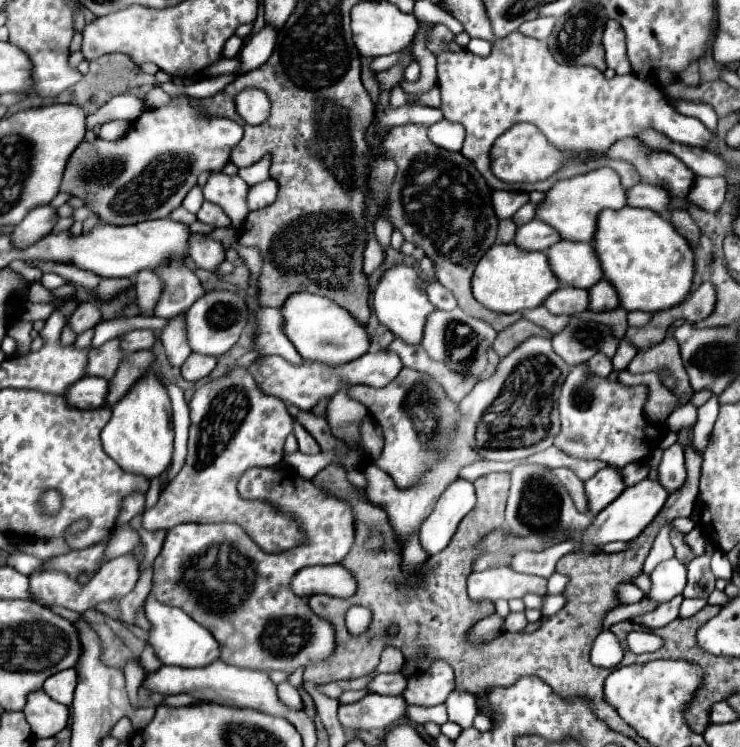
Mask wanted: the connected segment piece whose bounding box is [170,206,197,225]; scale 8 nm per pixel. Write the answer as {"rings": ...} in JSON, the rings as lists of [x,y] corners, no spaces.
{"rings":[[[182,206],[175,209],[171,214],[170,218],[174,221],[181,222],[184,224],[191,224],[197,220],[196,216],[188,211]]]}

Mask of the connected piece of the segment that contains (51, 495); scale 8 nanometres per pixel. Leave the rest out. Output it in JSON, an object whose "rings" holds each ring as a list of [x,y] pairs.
{"rings":[[[46,491],[42,495],[42,509],[44,511],[58,511],[60,509],[60,493],[58,491]]]}

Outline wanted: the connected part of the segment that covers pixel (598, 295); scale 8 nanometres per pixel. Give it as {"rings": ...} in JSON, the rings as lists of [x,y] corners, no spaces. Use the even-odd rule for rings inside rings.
{"rings":[[[602,279],[594,287],[590,287],[588,293],[590,293],[590,311],[610,311],[620,305],[614,285],[606,279]]]}

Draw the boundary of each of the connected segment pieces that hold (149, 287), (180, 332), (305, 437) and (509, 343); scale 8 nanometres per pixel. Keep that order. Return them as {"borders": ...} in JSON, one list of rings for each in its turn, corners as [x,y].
{"borders":[[[[150,270],[140,271],[135,278],[136,300],[143,316],[152,316],[163,289],[163,283]]],[[[184,313],[168,319],[168,325],[164,327],[162,335],[162,345],[166,349],[166,355],[174,367],[182,367],[182,363],[188,359],[192,349],[188,347],[186,331],[184,331]]],[[[294,423],[294,435],[298,439],[300,453],[304,453],[304,455],[316,455],[316,453],[320,453],[320,447],[314,441],[314,437],[300,423]]],[[[520,319],[520,321],[516,321],[514,325],[510,325],[510,327],[506,327],[504,331],[498,333],[498,337],[496,337],[496,341],[494,341],[494,351],[496,351],[500,357],[504,357],[504,355],[508,355],[516,345],[520,345],[524,339],[528,339],[530,335],[546,335],[546,337],[550,337],[550,333],[548,333],[546,329],[534,325],[534,323],[526,321],[526,319]]]]}

